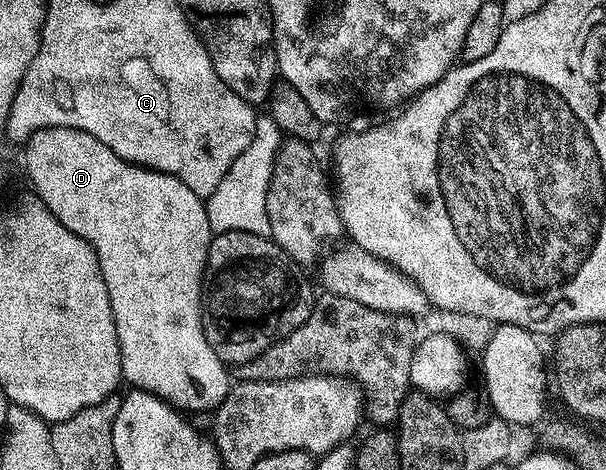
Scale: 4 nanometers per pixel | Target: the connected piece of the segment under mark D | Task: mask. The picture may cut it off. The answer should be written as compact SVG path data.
M72 127L37 129L24 143L24 149L26 149L26 173L30 176L35 191L38 192L35 193L37 200L43 201L48 207L48 211L52 211L52 215L56 215L56 219L60 219L60 223L64 223L64 227L68 227L68 231L80 235L80 239L87 241L96 251L96 259L100 263L100 271L104 275L104 287L108 287L112 315L116 319L116 335L120 343L123 378L127 382L131 381L134 384L131 386L135 390L154 393L179 411L189 411L194 414L202 413L205 409L207 411L217 409L219 403L230 394L230 388L228 380L226 381L227 366L219 362L216 351L212 351L202 330L202 276L206 270L208 247L212 236L203 198L197 197L191 189L184 187L184 183L180 179L167 173L161 173L159 169L146 169L142 165L132 165L120 155L116 155L116 151L104 147L104 143L100 143L100 139Z

